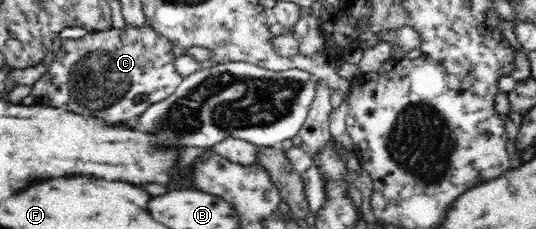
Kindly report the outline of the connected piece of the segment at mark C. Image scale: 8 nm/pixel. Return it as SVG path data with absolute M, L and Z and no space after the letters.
M131 26L125 28L88 32L78 39L64 38L61 46L55 53L48 71L33 85L31 95L35 103L56 107L72 107L72 110L80 109L82 115L104 119L108 123L120 123L120 121L132 121L144 113L150 105L164 101L175 92L184 76L180 76L175 69L175 56L172 54L174 47L170 40L160 36L152 26Z

